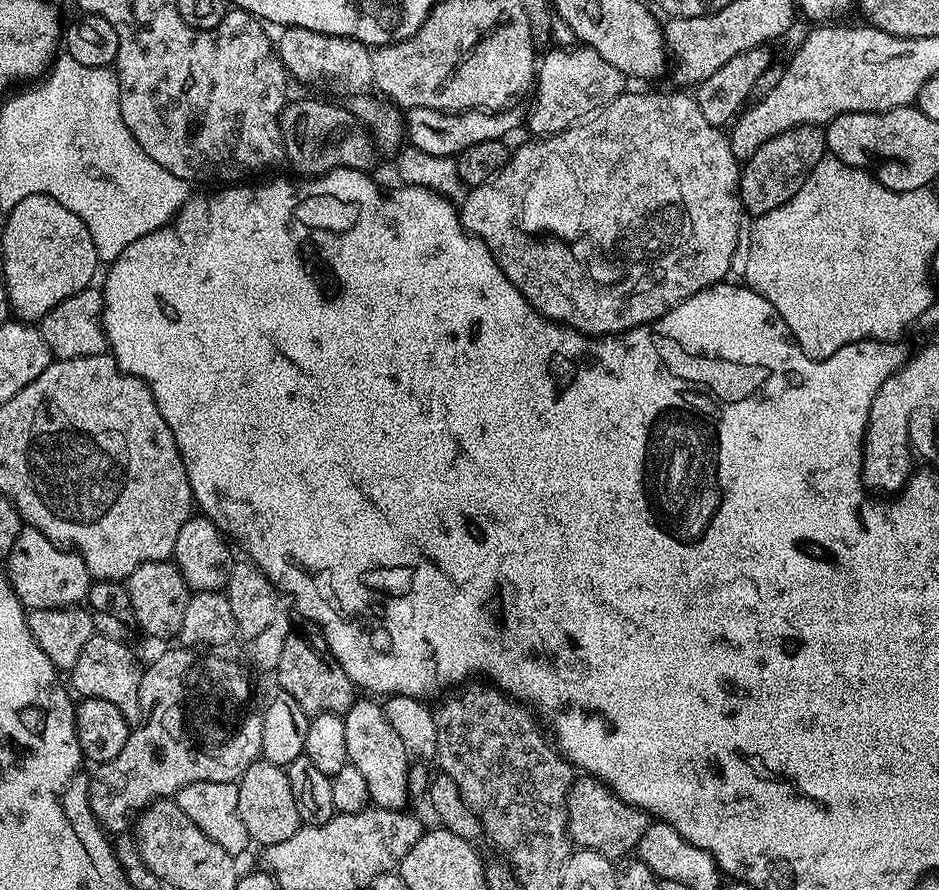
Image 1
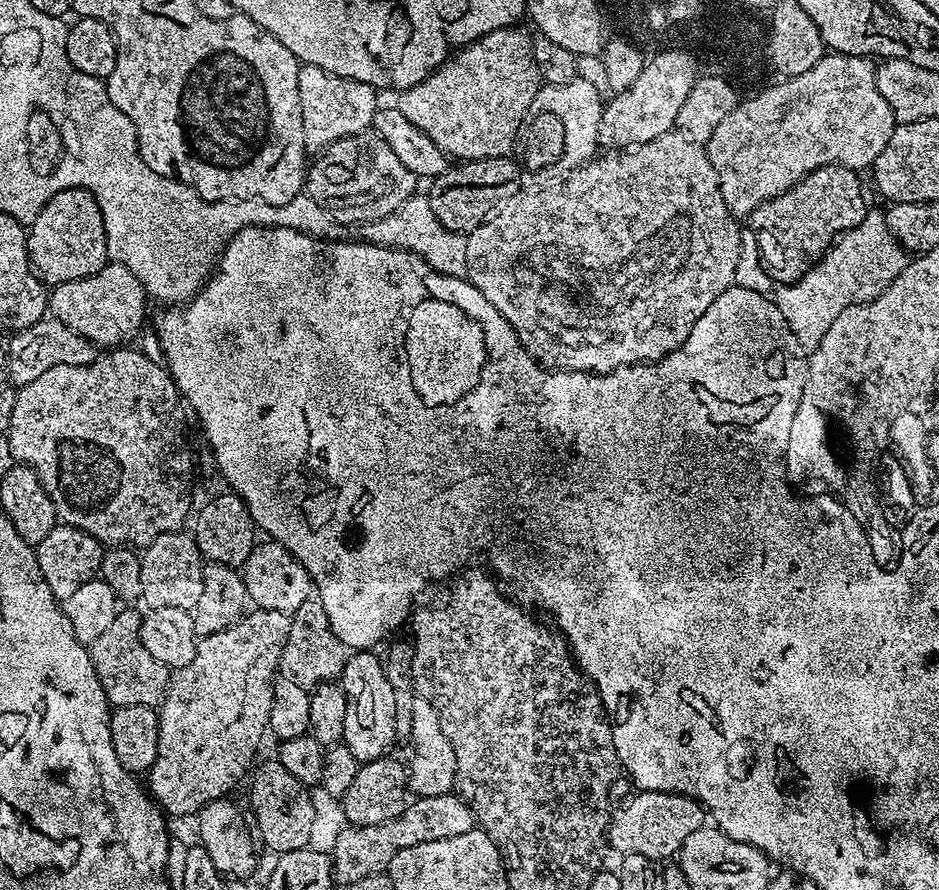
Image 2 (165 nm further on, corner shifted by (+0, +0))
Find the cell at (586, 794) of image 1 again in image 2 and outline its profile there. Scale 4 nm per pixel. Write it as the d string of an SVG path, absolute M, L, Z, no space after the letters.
M633 791L633 796L625 804L620 804L611 809L608 818L607 843L617 848L617 853L633 852L634 854L646 854L646 858L657 862L663 862L667 856L675 857L681 846L705 823L706 813L697 800L691 796L684 796L680 792L642 792Z

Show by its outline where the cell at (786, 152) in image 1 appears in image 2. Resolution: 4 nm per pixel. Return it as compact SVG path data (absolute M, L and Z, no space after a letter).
M824 164L808 172L791 188L761 201L750 217L750 227L757 240L760 263L777 285L799 280L841 232L848 232L864 220L870 211L864 205L864 188L853 169L841 164Z

